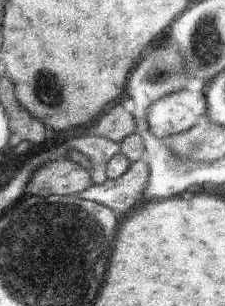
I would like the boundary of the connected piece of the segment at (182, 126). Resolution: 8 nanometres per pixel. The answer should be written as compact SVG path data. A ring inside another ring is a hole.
M181 89L157 98L146 111L148 130L160 140L174 133L180 134L205 118L205 91Z

